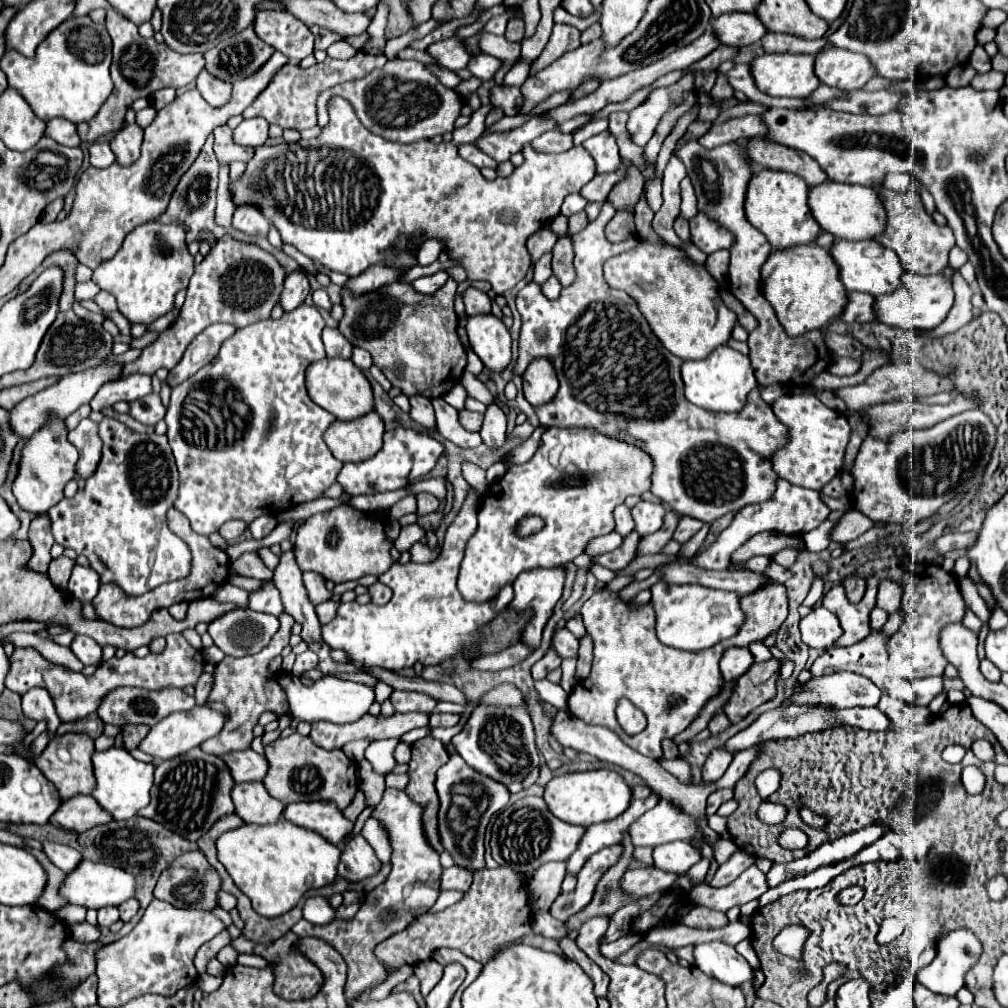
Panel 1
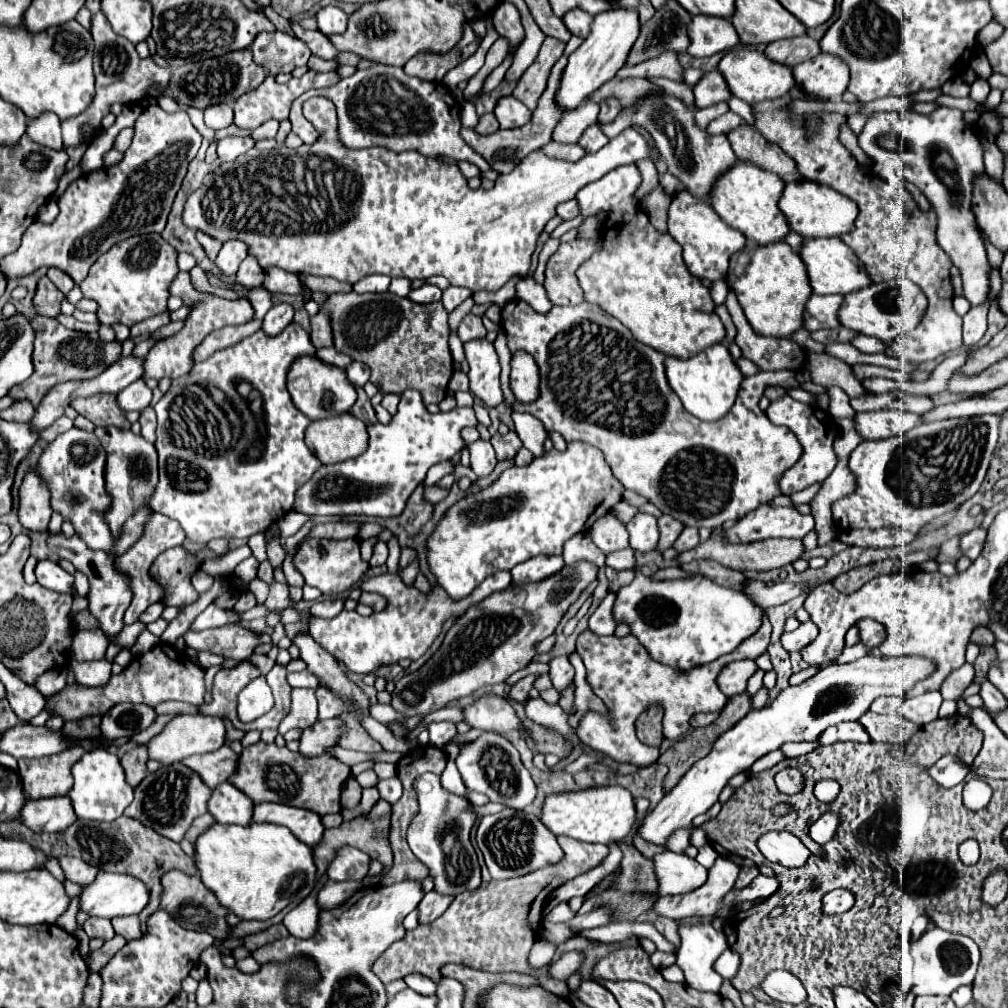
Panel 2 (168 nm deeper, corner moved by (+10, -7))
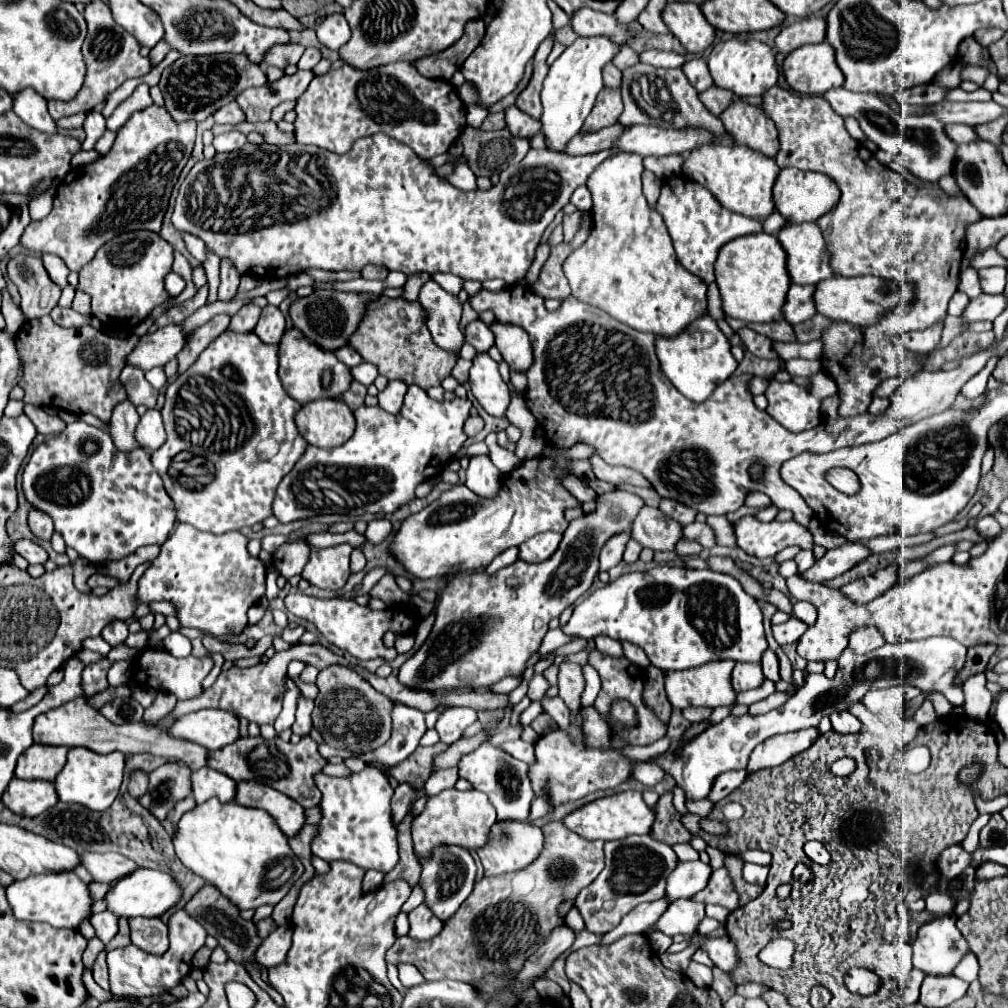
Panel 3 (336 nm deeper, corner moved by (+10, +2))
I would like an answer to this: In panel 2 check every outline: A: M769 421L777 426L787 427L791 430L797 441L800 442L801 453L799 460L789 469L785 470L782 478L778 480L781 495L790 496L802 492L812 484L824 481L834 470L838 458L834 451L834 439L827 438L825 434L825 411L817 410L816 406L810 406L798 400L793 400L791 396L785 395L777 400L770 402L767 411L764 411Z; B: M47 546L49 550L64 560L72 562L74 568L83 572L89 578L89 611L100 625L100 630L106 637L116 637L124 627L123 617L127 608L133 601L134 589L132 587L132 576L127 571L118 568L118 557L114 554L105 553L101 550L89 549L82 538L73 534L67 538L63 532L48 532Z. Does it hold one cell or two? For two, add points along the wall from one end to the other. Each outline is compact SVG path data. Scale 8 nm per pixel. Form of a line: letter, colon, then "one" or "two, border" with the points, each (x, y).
A: one
B: one

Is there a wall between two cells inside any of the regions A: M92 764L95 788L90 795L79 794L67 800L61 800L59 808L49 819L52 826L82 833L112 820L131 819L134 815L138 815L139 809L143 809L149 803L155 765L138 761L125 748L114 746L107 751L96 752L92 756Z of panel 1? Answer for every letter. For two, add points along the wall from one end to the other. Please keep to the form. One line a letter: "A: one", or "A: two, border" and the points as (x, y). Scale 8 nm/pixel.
A: two, border (90, 794), (101, 807), (112, 819)

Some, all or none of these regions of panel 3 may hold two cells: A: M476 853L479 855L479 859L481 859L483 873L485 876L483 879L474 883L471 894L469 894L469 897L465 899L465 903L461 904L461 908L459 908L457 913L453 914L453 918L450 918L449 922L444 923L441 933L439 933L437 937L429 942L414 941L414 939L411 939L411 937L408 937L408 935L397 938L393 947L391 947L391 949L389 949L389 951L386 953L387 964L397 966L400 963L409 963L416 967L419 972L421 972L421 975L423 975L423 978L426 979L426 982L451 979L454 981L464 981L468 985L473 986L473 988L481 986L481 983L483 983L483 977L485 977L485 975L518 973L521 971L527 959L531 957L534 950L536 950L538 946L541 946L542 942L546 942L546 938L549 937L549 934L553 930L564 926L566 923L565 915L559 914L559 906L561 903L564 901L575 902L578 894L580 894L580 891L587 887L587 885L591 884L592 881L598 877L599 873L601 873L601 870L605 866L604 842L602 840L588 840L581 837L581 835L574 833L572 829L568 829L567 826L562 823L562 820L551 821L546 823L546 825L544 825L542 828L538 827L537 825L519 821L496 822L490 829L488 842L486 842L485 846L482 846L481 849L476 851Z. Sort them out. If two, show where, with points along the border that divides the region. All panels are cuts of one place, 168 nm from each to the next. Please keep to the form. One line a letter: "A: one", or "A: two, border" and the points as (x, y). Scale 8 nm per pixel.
A: two, border (542, 828), (543, 848), (531, 863), (518, 870), (485, 876)

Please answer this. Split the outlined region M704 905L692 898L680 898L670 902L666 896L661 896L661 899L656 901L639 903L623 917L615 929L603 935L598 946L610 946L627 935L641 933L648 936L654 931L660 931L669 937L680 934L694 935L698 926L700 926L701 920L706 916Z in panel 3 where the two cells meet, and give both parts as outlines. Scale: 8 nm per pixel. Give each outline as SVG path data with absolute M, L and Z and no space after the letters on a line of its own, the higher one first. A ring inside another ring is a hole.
M661 896L656 901L639 903L623 917L615 929L603 935L598 946L610 946L627 935L645 934L663 916L669 905L670 901L666 896Z
M680 898L670 902L669 908L655 925L645 931L646 936L660 931L669 937L680 934L696 934L701 920L706 916L703 903L692 898Z

